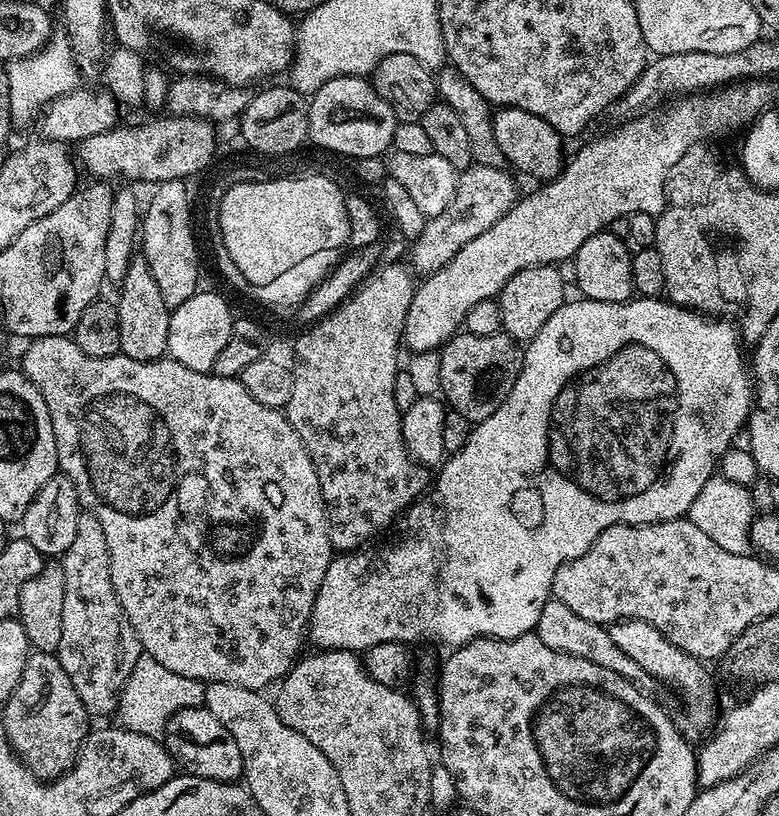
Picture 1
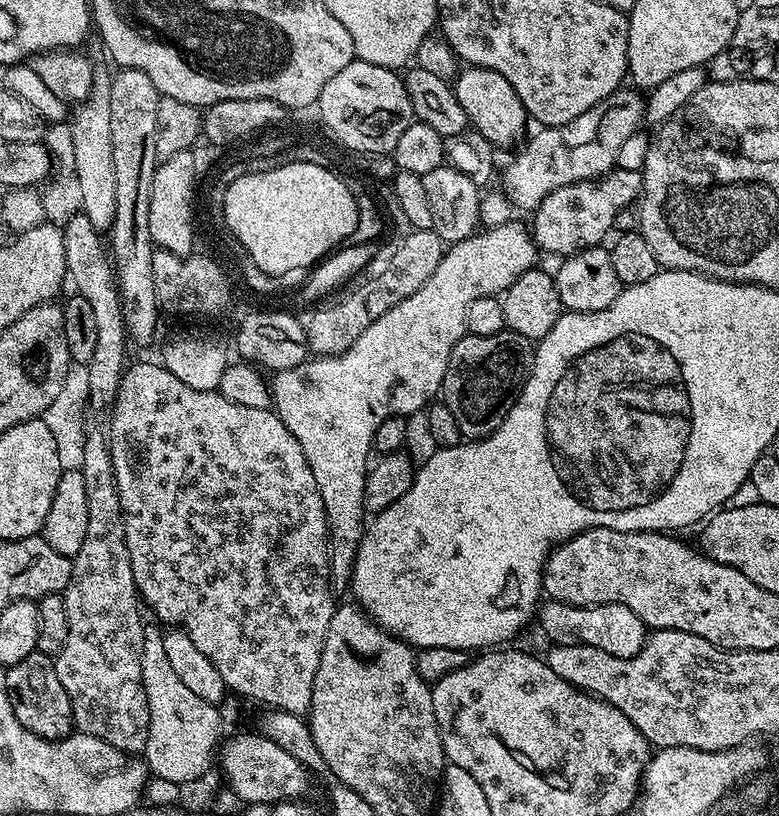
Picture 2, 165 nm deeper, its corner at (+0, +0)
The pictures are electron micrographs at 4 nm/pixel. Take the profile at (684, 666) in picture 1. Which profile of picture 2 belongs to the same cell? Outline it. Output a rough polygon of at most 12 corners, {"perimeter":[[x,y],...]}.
{"perimeter":[[545,599],[552,644],[634,658],[650,631],[630,606]]}

